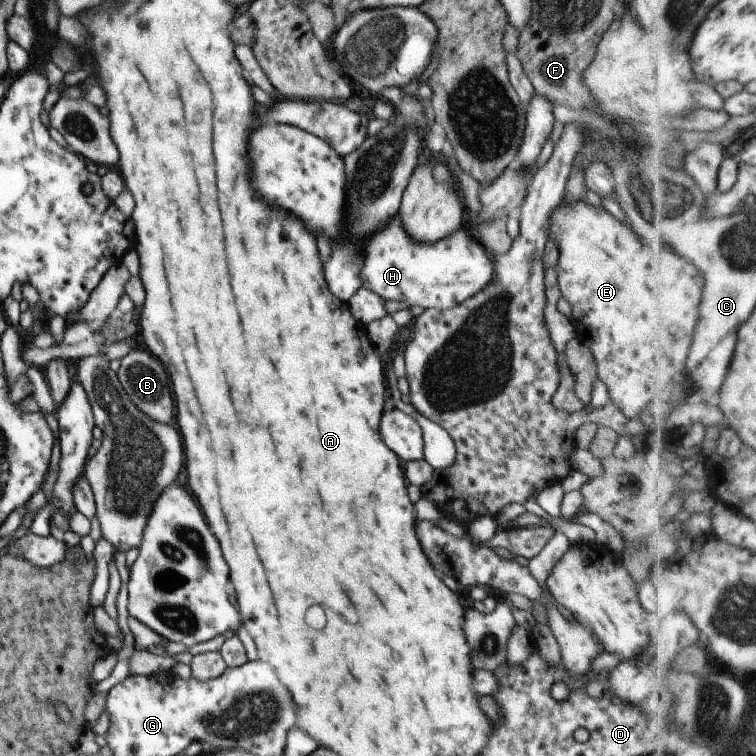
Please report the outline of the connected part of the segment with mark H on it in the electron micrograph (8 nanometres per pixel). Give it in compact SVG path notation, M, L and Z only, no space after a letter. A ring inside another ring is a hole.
M398 218L370 238L364 240L364 262L360 270L362 287L382 300L405 302L408 309L420 306L424 310L448 310L480 292L494 280L494 259L476 235L472 238L458 230L436 242L434 246L414 244L406 238Z

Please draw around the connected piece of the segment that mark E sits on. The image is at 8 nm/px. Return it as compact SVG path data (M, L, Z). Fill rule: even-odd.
M562 198L562 202L558 204L558 208L552 212L550 226L548 226L548 238L556 238L554 242L558 242L559 257L555 266L558 274L558 286L560 287L561 296L566 298L570 306L572 306L572 316L569 318L569 321L575 328L576 337L583 345L590 348L595 358L597 378L600 378L608 387L609 400L612 400L618 406L618 410L630 421L638 418L650 408L665 406L670 399L674 384L677 380L684 377L687 370L686 360L688 360L688 354L690 354L690 346L694 342L696 326L700 322L700 306L702 306L702 294L704 294L706 280L704 280L702 272L692 262L688 262L686 258L678 256L676 252L668 252L668 250L664 250L664 252L662 250L652 252L650 248L646 248L630 228L626 228L624 224L620 224L608 212L596 210L594 205L586 202L584 199L574 202L572 206L564 206L564 199Z

